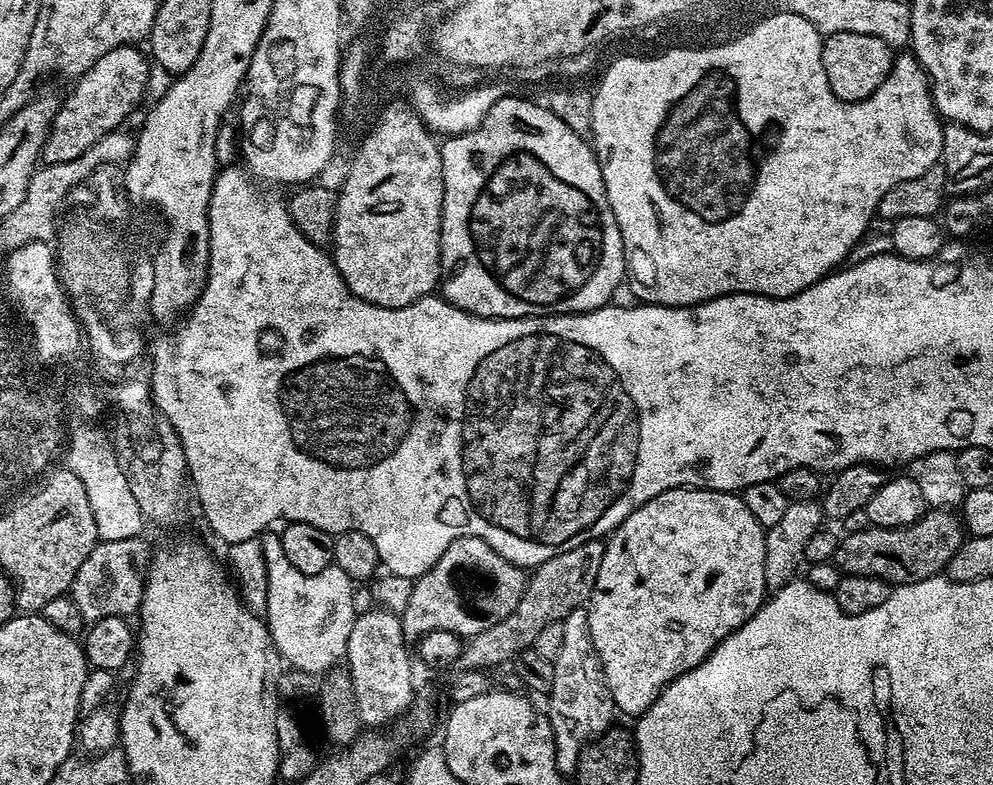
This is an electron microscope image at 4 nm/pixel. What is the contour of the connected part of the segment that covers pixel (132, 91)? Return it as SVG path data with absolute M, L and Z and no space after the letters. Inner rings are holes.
M125 46L102 54L90 70L75 81L72 93L63 97L60 109L52 120L48 137L42 149L44 164L57 164L78 159L102 137L117 131L120 124L136 108L136 103L148 92L149 61L139 52L139 47Z

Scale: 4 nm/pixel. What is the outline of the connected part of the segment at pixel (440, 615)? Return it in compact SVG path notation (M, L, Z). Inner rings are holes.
M458 538L429 572L415 577L410 602L402 613L404 635L419 638L435 628L451 628L461 634L468 631L469 637L477 636L490 626L498 626L518 606L525 583L525 569L502 558L482 538Z

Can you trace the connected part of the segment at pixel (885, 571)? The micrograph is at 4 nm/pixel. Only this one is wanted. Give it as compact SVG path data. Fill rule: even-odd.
M934 508L905 528L870 526L861 532L847 533L839 541L834 563L846 576L882 578L893 586L913 584L941 575L965 539L963 519L955 511Z

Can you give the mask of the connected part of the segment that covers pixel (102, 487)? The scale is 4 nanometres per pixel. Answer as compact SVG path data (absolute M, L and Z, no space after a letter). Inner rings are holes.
M99 427L78 428L74 446L66 457L67 467L78 478L82 478L82 486L86 486L86 498L90 498L90 510L94 510L94 522L98 526L100 540L125 540L143 533L146 528L144 515L140 513L138 501L130 490L130 482L126 482L126 474L116 461L115 447L100 433Z

